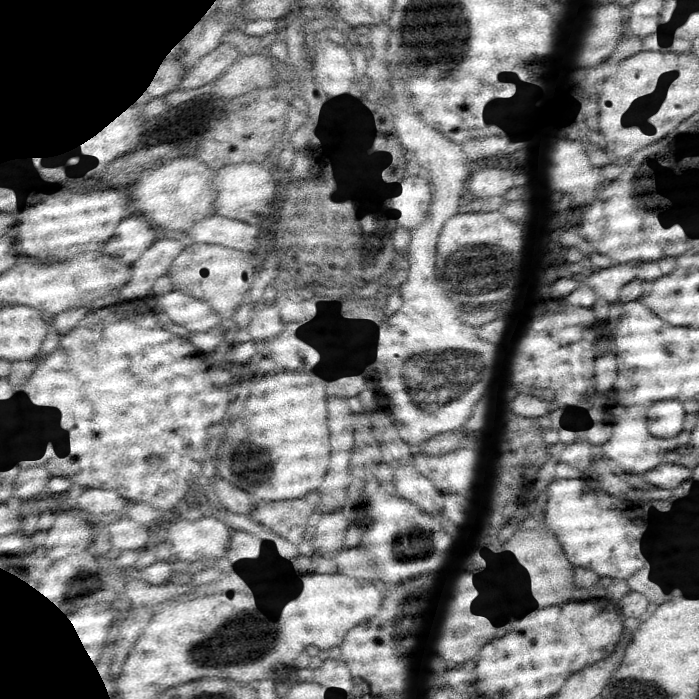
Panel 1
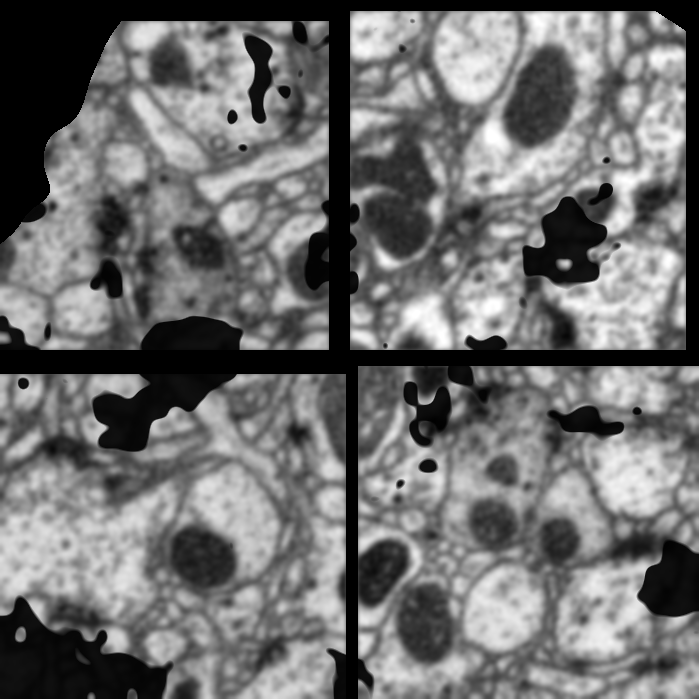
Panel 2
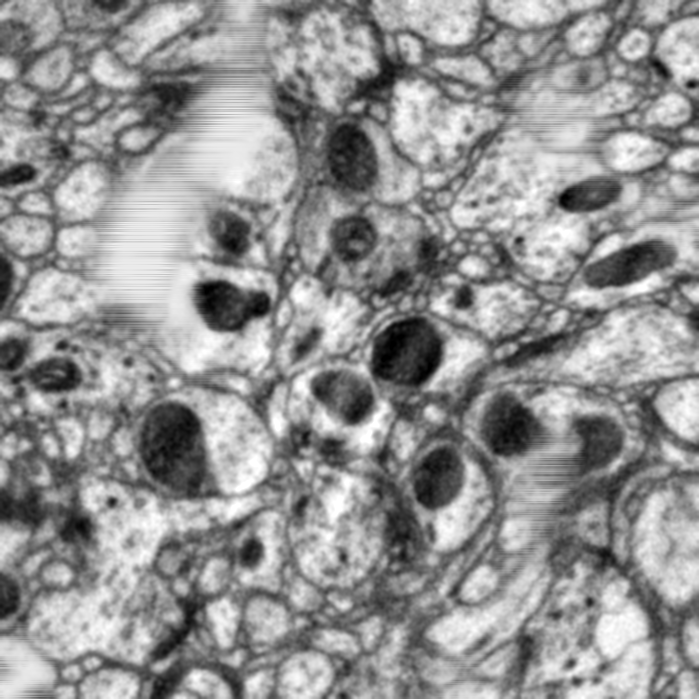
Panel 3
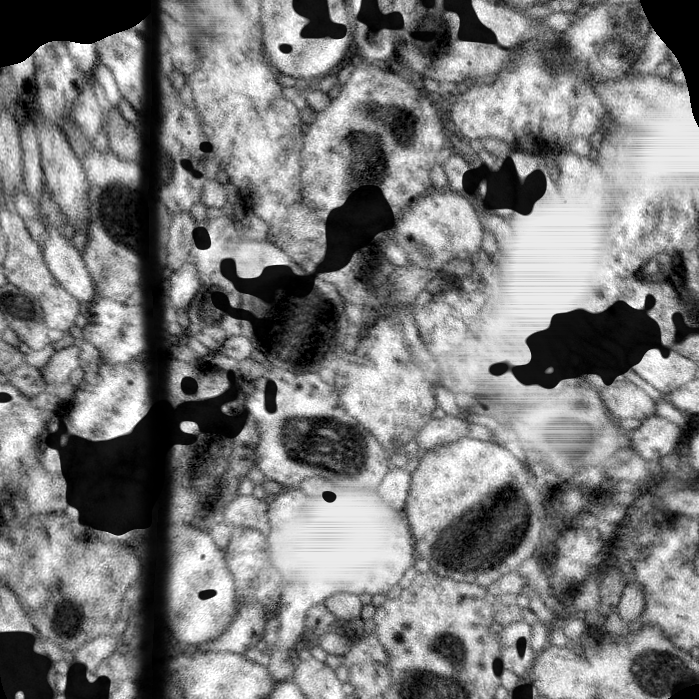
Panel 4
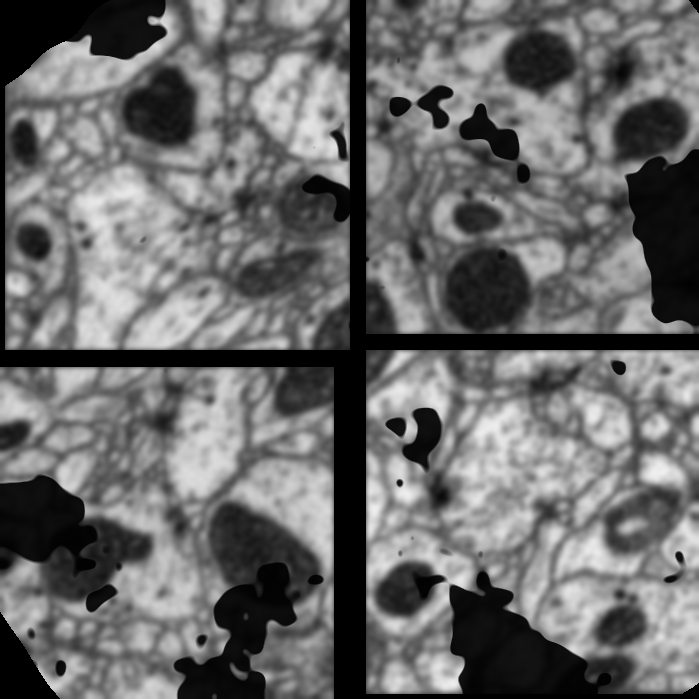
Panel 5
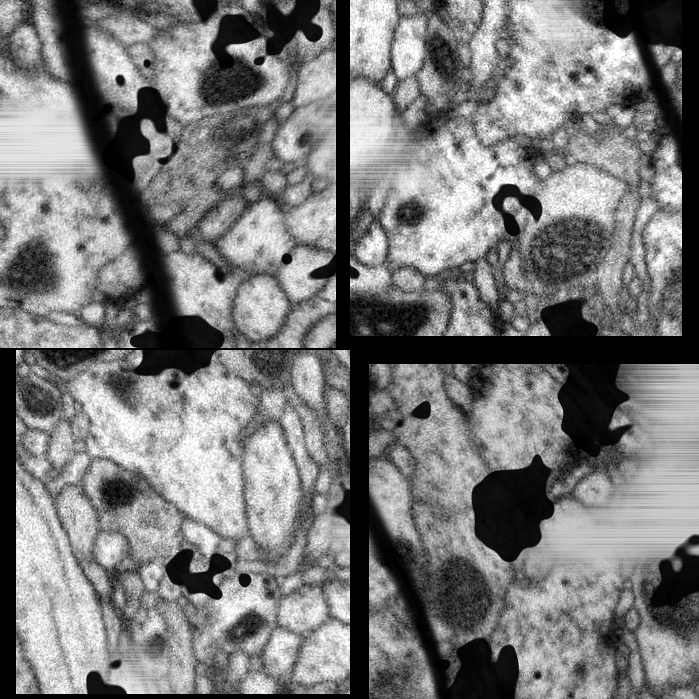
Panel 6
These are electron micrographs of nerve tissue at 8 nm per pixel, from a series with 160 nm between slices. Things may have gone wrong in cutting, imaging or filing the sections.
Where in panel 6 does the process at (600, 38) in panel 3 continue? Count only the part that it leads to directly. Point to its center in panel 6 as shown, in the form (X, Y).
(408, 47)

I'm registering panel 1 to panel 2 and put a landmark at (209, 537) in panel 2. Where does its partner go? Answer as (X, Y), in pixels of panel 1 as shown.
(264, 443)

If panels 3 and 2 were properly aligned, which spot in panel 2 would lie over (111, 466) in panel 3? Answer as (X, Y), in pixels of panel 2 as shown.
(147, 594)

